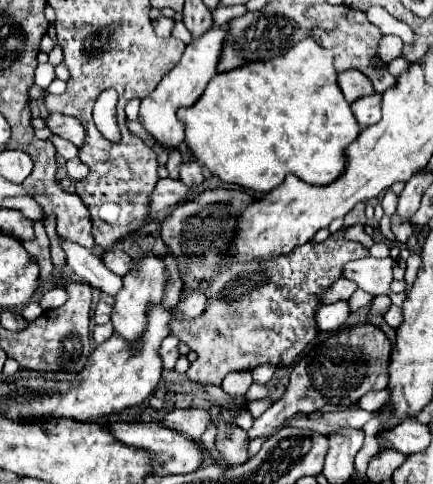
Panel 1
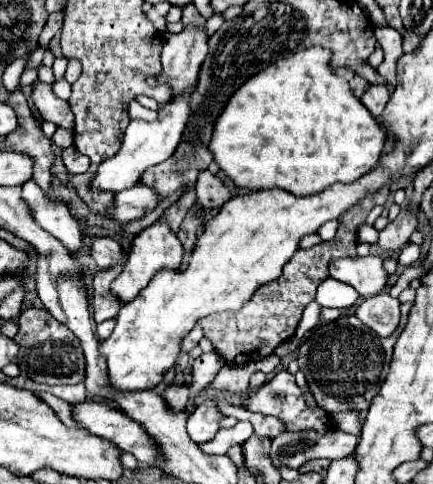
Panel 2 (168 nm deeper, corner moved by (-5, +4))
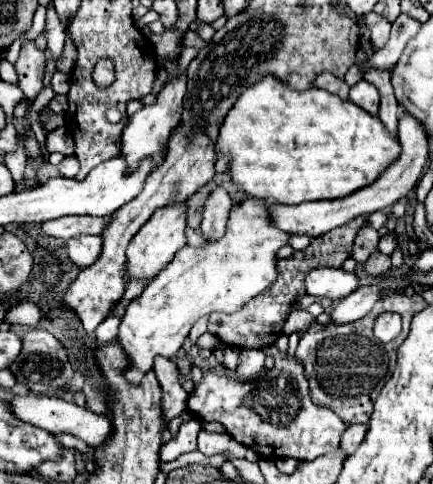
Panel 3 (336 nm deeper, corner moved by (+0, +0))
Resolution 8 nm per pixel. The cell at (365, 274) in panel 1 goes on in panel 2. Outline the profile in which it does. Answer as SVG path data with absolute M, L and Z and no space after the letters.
M374 255L334 259L328 267L328 273L332 279L354 287L362 297L382 293L388 281L382 259Z

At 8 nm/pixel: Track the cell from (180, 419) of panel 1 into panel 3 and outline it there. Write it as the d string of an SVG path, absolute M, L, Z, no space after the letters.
M205 429L199 431L199 437L197 437L197 447L203 455L215 455L215 453L233 453L237 455L237 459L243 459L247 455L247 447L237 443L229 433L225 435L213 435Z

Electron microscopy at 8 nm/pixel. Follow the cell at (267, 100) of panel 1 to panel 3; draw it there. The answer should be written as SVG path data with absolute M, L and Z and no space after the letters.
M263 79L249 87L229 109L221 125L221 139L217 139L217 157L231 159L229 175L233 183L251 197L275 199L285 205L345 197L373 183L399 157L399 151L399 141L389 135L379 117L371 117L355 103L343 101L325 89L293 91L277 79Z

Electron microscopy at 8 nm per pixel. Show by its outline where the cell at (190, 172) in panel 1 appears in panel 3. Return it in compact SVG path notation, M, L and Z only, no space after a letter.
M215 187L203 205L201 231L205 239L219 239L225 233L225 221L233 201L223 187Z

